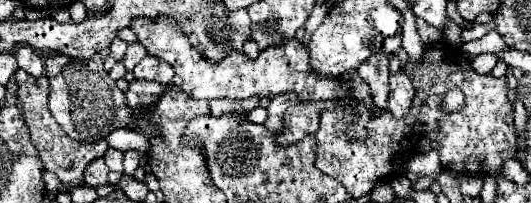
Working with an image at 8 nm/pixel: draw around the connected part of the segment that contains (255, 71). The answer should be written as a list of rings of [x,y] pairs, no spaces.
[[[135,17],[131,29],[137,41],[145,45],[147,53],[167,61],[173,71],[173,83],[183,91],[191,93],[195,99],[247,99],[251,95],[275,97],[279,93],[295,91],[301,101],[321,101],[321,99],[341,99],[349,95],[349,87],[341,77],[323,77],[311,69],[311,55],[301,41],[291,39],[283,45],[263,49],[257,59],[249,59],[245,53],[229,53],[219,65],[209,65],[189,43],[187,35],[169,17],[159,17],[159,21],[147,21],[147,17]]]

